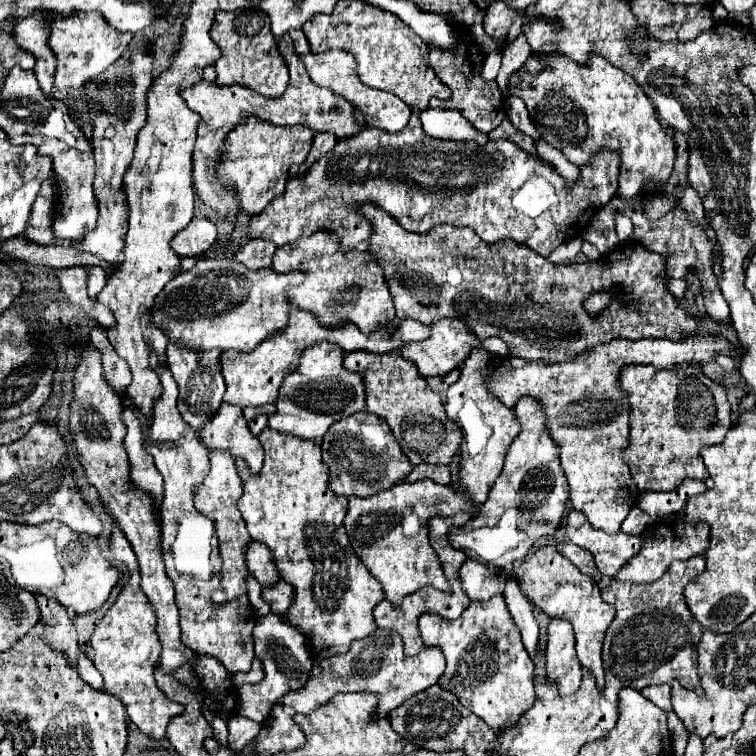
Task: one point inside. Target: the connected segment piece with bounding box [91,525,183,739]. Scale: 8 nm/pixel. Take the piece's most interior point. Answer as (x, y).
(125, 647)

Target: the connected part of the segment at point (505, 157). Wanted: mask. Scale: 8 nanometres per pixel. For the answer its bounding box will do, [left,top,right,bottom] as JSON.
[247,113,617,257]

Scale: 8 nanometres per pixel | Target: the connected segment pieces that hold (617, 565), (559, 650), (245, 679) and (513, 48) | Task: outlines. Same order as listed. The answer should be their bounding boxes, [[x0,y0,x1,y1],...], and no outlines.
[[565,509,657,577],[545,621,581,695],[235,659,263,685],[497,35,531,97]]

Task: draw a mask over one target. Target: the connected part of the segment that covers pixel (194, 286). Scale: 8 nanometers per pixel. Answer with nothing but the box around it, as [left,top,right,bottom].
[149,259,303,351]

